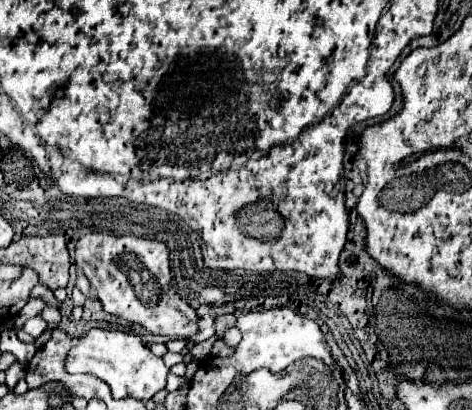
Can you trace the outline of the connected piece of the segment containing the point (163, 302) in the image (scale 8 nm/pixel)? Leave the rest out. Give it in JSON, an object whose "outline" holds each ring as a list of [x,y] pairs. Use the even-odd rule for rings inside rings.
{"outline":[[[91,233],[77,241],[75,247],[75,265],[83,269],[85,277],[91,281],[91,287],[97,293],[97,299],[103,305],[115,303],[121,309],[121,317],[127,321],[143,325],[153,335],[167,335],[167,337],[179,337],[189,339],[193,337],[197,329],[197,317],[195,311],[187,307],[183,299],[173,291],[171,287],[171,269],[169,269],[169,249],[165,243],[151,241],[151,239],[139,239],[135,235],[107,235],[107,233]]]}

